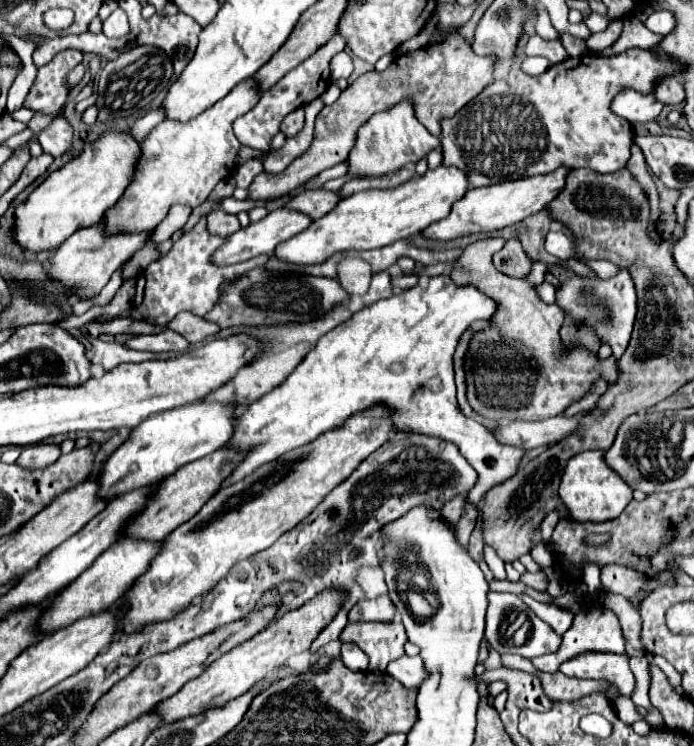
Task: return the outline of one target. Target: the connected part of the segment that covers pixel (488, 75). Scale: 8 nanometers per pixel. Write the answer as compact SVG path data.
M452 34L452 38L448 38L448 42L442 42L440 46L426 46L412 54L398 56L382 74L378 74L376 70L362 74L352 82L352 86L348 86L342 92L342 96L334 104L324 106L324 110L318 114L312 146L302 156L298 156L296 162L288 166L288 170L278 174L260 172L248 188L250 198L264 200L264 198L284 196L290 190L308 182L310 178L318 176L322 170L328 170L344 162L356 142L358 128L372 114L392 108L394 102L400 102L406 96L410 96L414 102L418 122L432 136L440 136L440 118L450 118L472 98L476 98L484 90L484 86L492 82L494 64L496 64L494 54L478 56L460 34Z

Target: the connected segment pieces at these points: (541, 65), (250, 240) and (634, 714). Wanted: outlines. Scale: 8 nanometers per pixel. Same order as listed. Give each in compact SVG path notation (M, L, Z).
M524 56L524 66L522 66L522 70L524 70L526 74L530 74L530 76L538 76L538 74L546 72L548 66L550 66L550 62L548 62L546 58L528 58L528 56Z
M278 206L266 218L262 218L260 222L252 222L250 226L240 228L236 234L228 236L228 242L224 246L220 246L220 250L216 250L216 262L220 262L220 266L226 266L226 264L236 264L236 262L250 260L250 258L260 256L260 254L270 256L280 242L290 240L292 236L306 230L310 224L312 224L312 218L308 214L304 214L300 210L286 208L286 206Z
M618 696L618 698L614 700L614 706L616 706L616 710L618 710L618 716L620 716L626 724L634 724L634 722L638 722L638 720L644 720L644 716L638 714L638 710L636 710L636 706L634 706L634 702L632 702L630 698Z

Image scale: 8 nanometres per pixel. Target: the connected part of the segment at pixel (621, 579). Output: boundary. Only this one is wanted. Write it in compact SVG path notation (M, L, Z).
M618 564L604 566L600 574L602 588L612 594L622 594L624 598L628 598L634 604L636 610L642 604L642 600L646 598L644 594L646 580L648 578L642 572L634 570L632 566L618 566Z

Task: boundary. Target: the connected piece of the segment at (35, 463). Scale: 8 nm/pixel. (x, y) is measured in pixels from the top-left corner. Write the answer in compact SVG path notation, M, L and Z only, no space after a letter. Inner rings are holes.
M32 444L22 450L18 464L22 468L44 468L60 458L60 444Z

